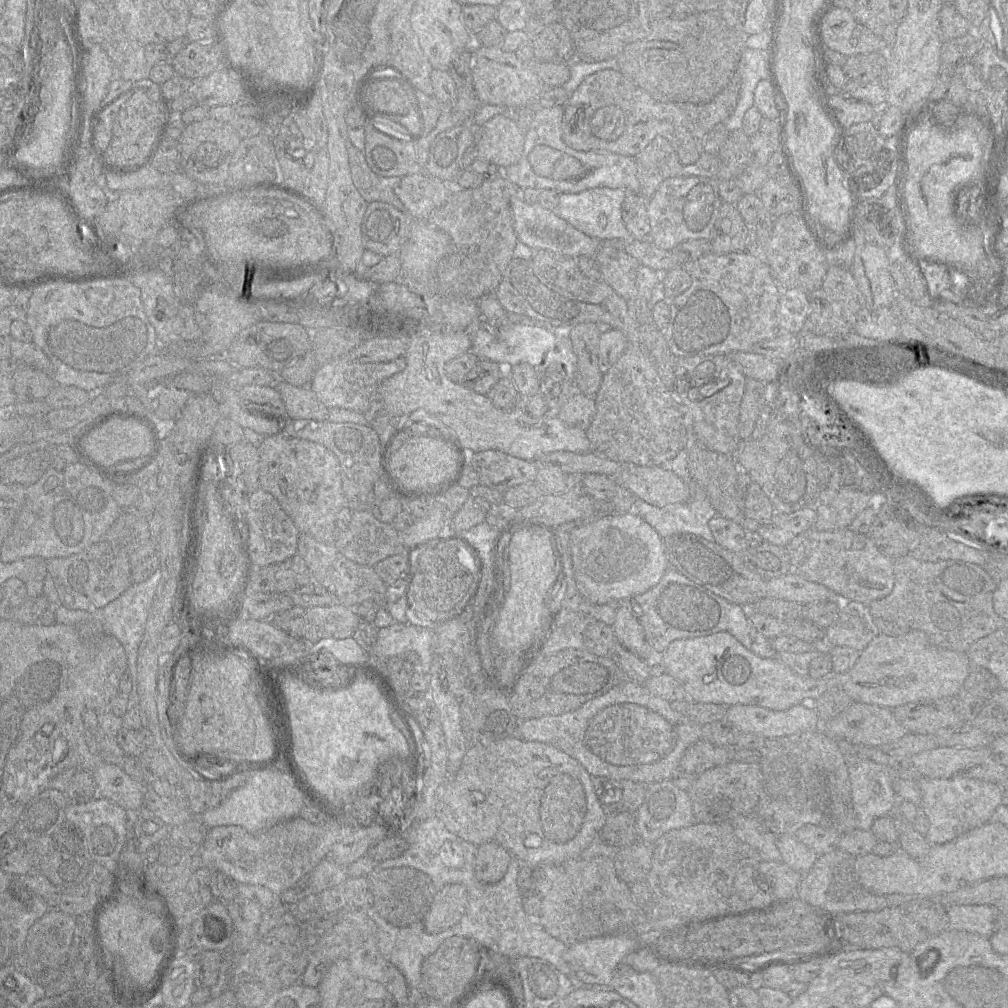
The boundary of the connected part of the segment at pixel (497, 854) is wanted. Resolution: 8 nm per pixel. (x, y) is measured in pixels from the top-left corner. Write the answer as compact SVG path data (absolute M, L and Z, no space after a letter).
M496 842L478 846L475 860L475 877L484 884L500 881L506 874L512 855Z

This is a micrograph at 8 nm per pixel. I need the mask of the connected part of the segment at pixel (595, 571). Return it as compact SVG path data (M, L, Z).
M603 513L593 521L578 524L570 534L570 549L577 588L583 597L596 604L611 600L625 601L632 596L643 594L657 585L670 567L663 539L646 521L632 513Z

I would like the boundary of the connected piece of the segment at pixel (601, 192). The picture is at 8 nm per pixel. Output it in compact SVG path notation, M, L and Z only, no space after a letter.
M607 187L592 188L577 194L561 194L559 206L554 212L591 237L600 240L630 240L633 238L624 223L622 214L622 206L626 195L627 191L622 188L613 189Z

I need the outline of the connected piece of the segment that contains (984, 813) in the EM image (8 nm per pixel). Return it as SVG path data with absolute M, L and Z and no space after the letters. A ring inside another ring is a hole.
M964 777L919 779L916 783L922 795L919 809L929 822L925 839L931 845L951 842L961 835L988 823L1003 799L1001 786L978 779Z

